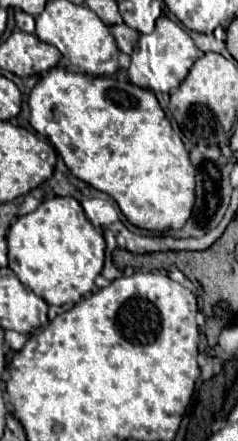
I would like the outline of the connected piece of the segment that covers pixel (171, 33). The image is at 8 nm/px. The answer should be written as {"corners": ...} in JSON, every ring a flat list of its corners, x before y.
{"corners":[[161,16,151,34,139,36,139,42,135,44,133,54,131,54,129,80,139,88,147,88,147,90,153,90,153,92,169,92,169,90,177,88,185,80,185,76,187,76,189,68,193,66,193,62,203,54,193,44,193,40,191,40,191,36,187,32,183,32,169,18]]}

